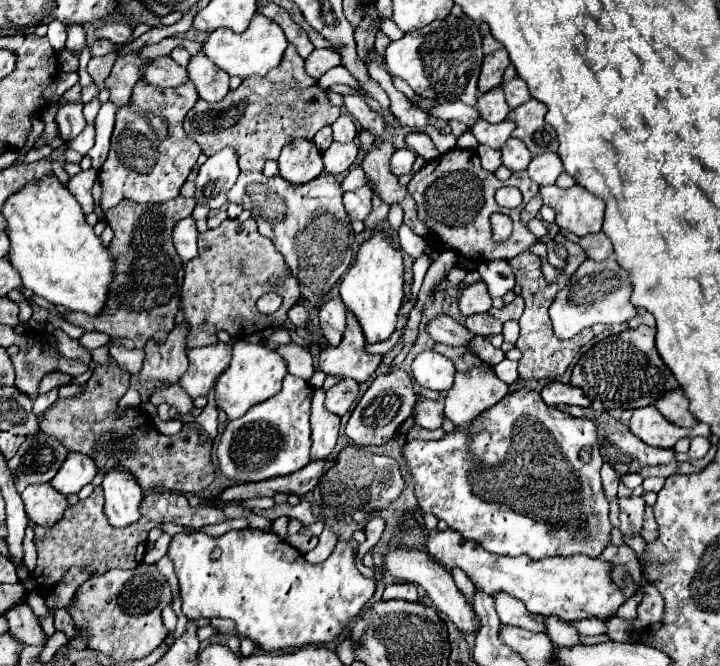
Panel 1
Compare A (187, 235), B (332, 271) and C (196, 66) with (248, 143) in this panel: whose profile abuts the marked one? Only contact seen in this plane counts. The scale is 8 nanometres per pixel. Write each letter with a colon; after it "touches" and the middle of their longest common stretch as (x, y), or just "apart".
A: apart
B: touches (251, 170)
C: touches (213, 102)

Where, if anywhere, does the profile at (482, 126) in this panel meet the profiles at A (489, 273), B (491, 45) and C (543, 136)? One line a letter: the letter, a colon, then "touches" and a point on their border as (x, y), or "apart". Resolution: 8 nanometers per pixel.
A: apart
B: apart
C: touches (514, 125)

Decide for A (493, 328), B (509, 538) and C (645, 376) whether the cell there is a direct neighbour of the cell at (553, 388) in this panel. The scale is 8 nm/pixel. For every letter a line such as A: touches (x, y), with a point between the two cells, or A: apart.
A: apart
B: touches (545, 402)
C: touches (583, 392)

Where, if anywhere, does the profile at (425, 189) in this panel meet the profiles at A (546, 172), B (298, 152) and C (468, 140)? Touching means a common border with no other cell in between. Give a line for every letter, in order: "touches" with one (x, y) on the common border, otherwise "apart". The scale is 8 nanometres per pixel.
A: touches (531, 179)
B: apart
C: touches (465, 148)

